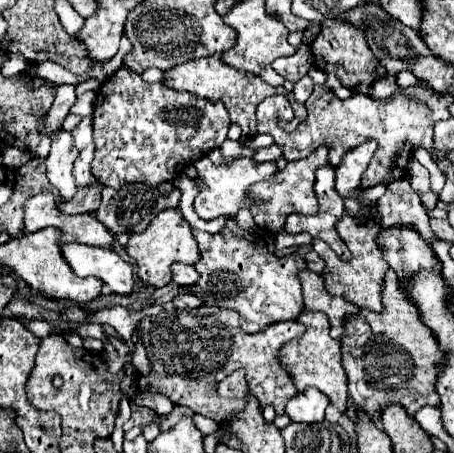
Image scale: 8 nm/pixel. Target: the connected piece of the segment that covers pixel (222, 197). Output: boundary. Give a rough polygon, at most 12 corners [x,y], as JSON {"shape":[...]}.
{"shape":[[239,157],[195,163],[201,219],[233,217],[249,185],[277,173],[273,161]]}

